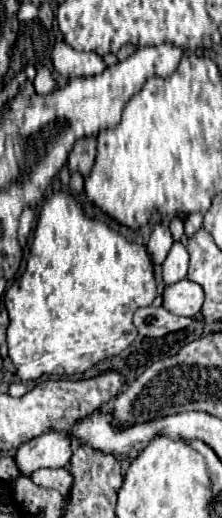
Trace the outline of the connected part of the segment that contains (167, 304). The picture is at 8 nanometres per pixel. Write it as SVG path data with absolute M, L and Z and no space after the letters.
M188 278L170 284L164 288L162 294L162 306L176 314L176 316L188 316L194 318L200 314L200 308L204 304L204 290L196 282L190 282Z

